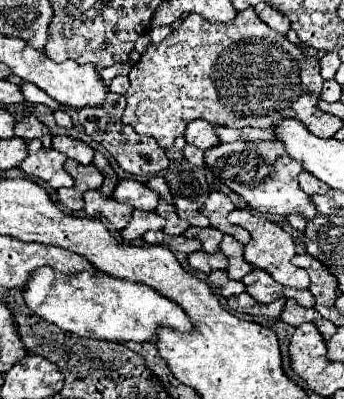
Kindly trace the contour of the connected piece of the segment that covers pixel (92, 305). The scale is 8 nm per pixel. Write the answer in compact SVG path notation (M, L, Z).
M50 267L36 269L36 273L32 273L32 277L28 279L28 285L24 285L22 295L26 305L36 315L46 319L48 323L58 325L62 331L80 337L154 343L158 325L178 331L192 329L192 323L182 307L152 291L152 287L110 277L104 273L100 273L100 277L92 277L92 273L74 273L72 277L68 277L66 273L56 273L56 269Z

